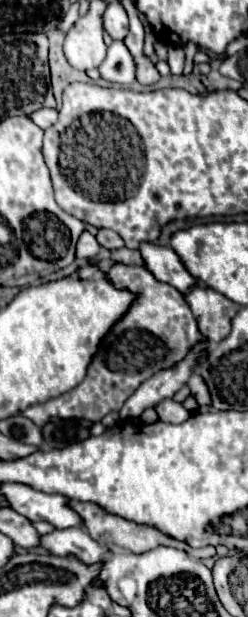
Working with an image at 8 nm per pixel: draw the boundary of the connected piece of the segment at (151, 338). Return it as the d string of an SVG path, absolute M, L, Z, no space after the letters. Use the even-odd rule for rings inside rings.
M118 263L110 269L108 277L118 289L130 289L138 293L138 299L134 301L130 311L110 329L110 333L102 341L100 351L90 363L84 381L78 387L56 399L50 399L42 405L32 405L22 411L22 415L30 417L34 423L40 423L40 417L42 421L48 421L48 417L54 415L58 415L60 419L76 417L100 421L106 413L118 411L122 407L122 403L138 389L138 379L142 383L154 373L174 367L188 355L194 345L206 341L196 327L196 319L184 295L168 283L160 283L146 267L130 267ZM132 373L140 373L140 377Z

